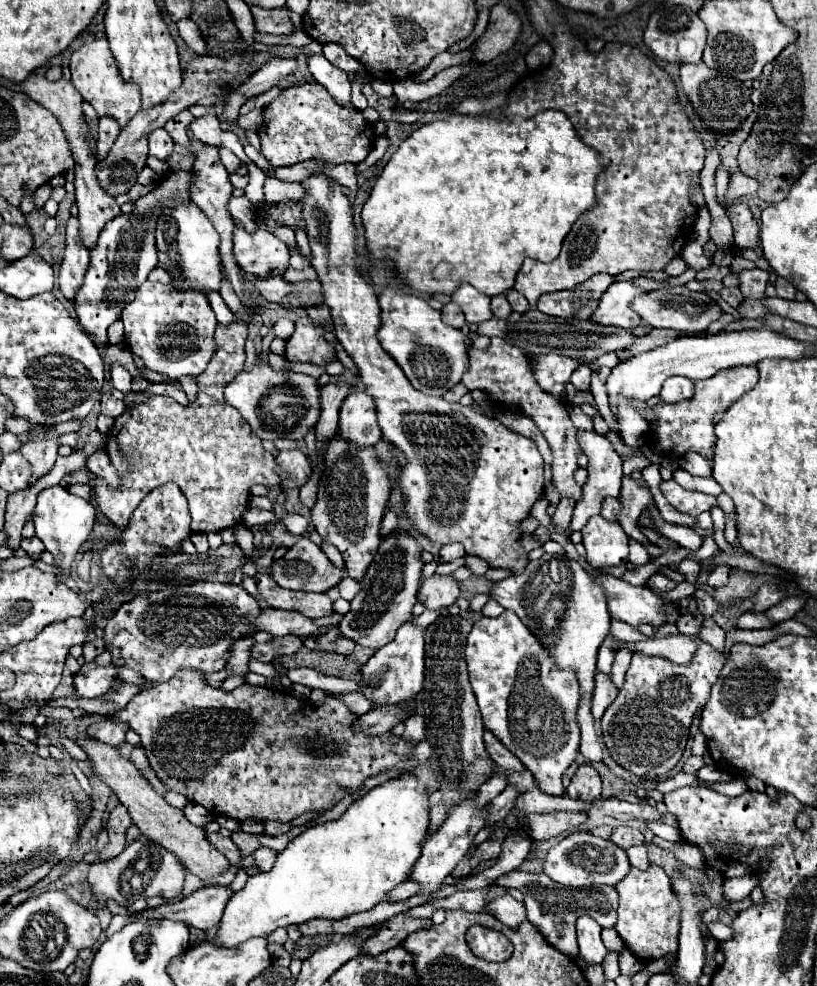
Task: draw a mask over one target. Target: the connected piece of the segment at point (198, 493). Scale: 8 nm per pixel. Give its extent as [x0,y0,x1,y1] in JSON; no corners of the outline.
[95,319,279,533]

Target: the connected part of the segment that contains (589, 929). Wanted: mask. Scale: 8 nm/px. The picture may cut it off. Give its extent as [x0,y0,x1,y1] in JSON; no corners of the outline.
[577,915,607,965]

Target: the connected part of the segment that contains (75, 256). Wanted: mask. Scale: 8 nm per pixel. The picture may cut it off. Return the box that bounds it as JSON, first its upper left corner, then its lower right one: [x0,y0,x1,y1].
[59,217,89,301]

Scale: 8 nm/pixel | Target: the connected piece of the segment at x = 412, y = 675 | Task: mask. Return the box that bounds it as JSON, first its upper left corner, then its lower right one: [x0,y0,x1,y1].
[361,619,425,705]

